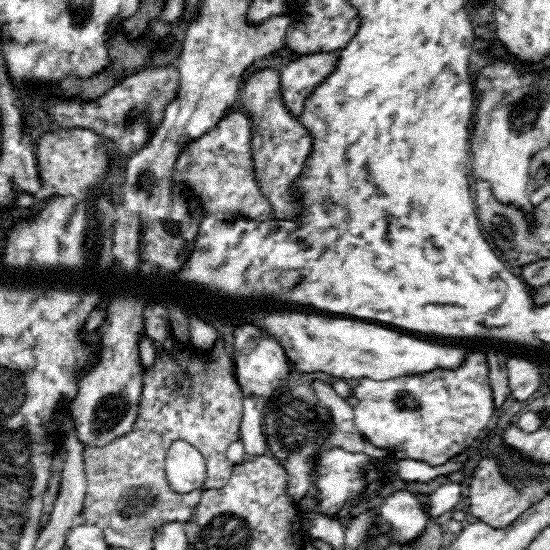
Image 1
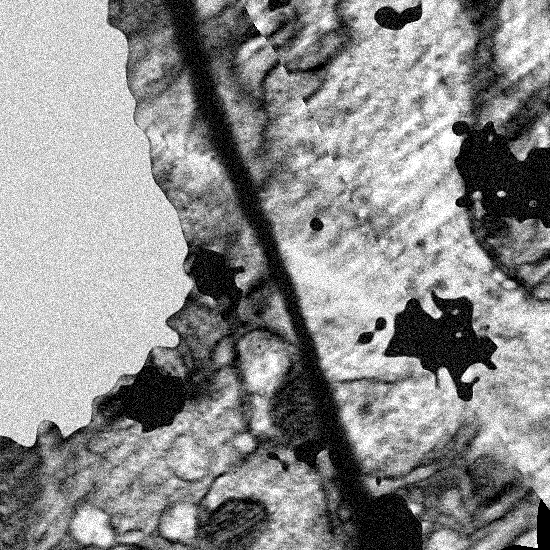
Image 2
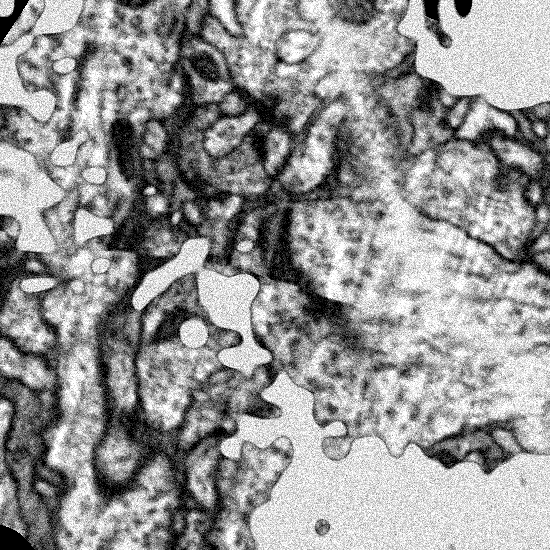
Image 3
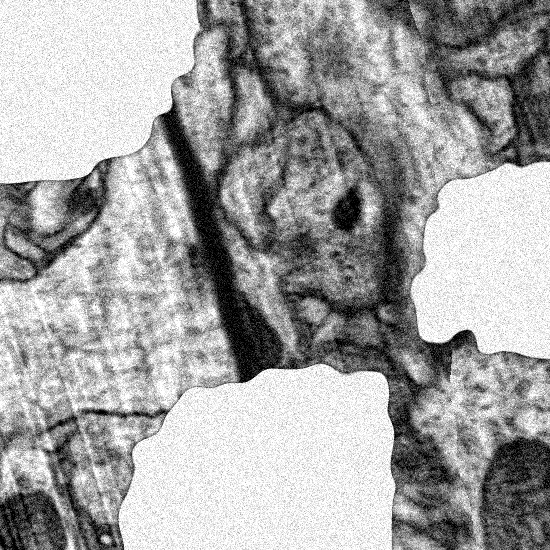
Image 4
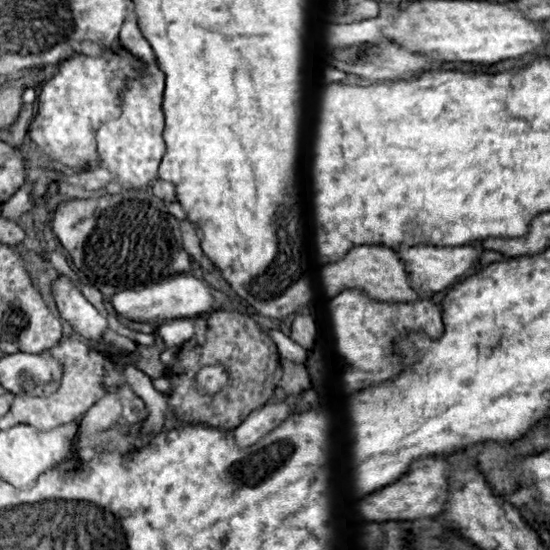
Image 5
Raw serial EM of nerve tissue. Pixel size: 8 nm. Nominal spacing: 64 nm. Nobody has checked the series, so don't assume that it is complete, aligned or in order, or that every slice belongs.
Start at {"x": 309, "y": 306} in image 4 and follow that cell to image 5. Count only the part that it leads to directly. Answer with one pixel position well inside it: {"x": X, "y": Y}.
{"x": 303, "y": 329}

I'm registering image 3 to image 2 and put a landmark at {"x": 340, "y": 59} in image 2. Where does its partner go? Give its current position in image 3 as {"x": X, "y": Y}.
{"x": 230, "y": 534}

